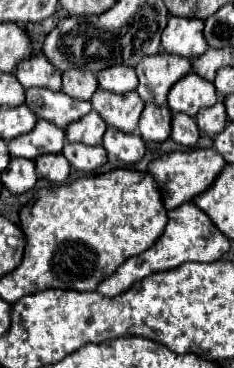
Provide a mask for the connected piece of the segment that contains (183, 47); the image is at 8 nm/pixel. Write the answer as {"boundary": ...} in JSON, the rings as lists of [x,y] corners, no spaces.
{"boundary":[[[172,16],[162,32],[162,48],[170,54],[196,58],[206,52],[206,38],[202,36],[204,20]]]}

